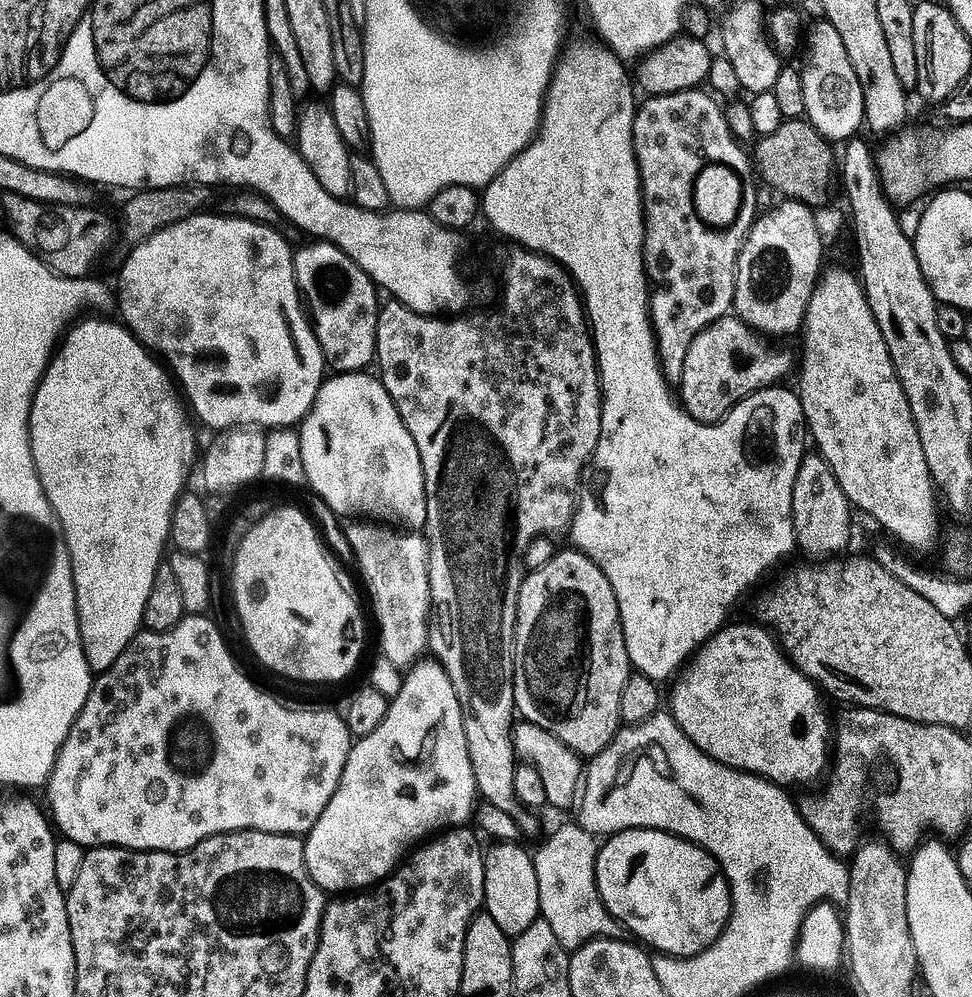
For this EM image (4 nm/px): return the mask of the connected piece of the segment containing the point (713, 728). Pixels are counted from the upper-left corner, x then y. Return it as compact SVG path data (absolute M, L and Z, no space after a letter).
M756 622L751 623L729 623L692 657L690 663L683 669L682 675L671 685L673 688L670 715L678 722L680 729L690 738L690 742L694 742L694 746L701 748L707 756L714 758L719 764L725 764L739 772L749 772L755 776L762 776L772 784L779 784L785 790L792 790L795 784L812 784L827 768L829 771L830 757L834 752L834 728L832 732L832 720L828 717L827 710L824 709L823 698L825 699L825 697L818 685L788 659L788 654L784 651L779 639L767 627Z

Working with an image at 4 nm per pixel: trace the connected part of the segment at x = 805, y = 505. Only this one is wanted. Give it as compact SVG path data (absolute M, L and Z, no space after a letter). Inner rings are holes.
M819 454L805 455L798 470L792 499L792 517L799 551L812 555L811 559L816 562L847 553L844 551L852 540L852 515L852 503L846 498L842 486L838 486L838 478L834 478L828 463Z

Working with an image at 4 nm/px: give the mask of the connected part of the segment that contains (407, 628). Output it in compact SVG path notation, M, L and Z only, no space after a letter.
M352 522L348 544L356 555L360 576L368 587L376 620L380 623L382 656L396 668L408 670L428 648L428 616L433 615L428 569L428 542L423 535L376 522Z

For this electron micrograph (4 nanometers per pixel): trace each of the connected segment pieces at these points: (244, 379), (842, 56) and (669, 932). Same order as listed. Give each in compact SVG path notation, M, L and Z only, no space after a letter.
M201 212L195 216L190 216L184 221L170 225L168 229L171 232L206 232L206 234L190 234L192 238L166 238L161 230L157 232L156 235L152 235L149 239L144 240L142 243L135 245L129 252L130 256L127 258L118 278L118 286L116 285L117 293L117 309L119 317L122 317L121 321L125 324L125 327L130 328L135 334L137 340L140 340L149 351L160 355L161 357L166 356L165 361L168 363L169 369L173 372L175 379L179 382L181 391L184 393L185 399L193 412L193 415L200 421L212 428L214 432L221 432L230 429L239 428L259 428L262 430L273 430L273 429L291 429L297 427L303 423L305 417L308 416L309 410L313 408L314 402L317 400L317 395L320 392L320 388L326 379L327 371L327 360L324 358L324 351L321 350L321 344L317 342L317 336L315 332L315 327L311 324L309 317L307 316L303 299L300 294L300 290L297 286L296 280L296 266L295 266L295 251L291 249L287 240L278 232L279 229L272 227L271 225L262 225L254 223L252 220L240 220L236 217L227 217L223 214L217 214L214 216L208 214L209 212Z
M820 20L816 23L807 35L804 48L808 50L806 54L806 62L802 64L801 76L803 78L803 90L806 97L806 118L808 122L819 130L823 137L829 140L829 143L839 144L850 139L865 123L865 100L861 84L856 76L854 66L848 58L848 52L842 41L842 37L836 28L827 20Z
M635 828L605 839L597 854L596 880L600 900L609 917L613 921L621 920L641 945L657 948L668 958L695 958L707 952L724 933L731 918L731 887L720 871L719 862L697 844L681 840L669 832Z

